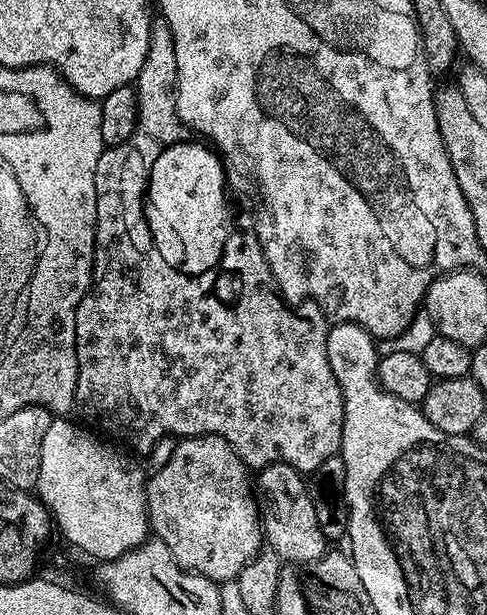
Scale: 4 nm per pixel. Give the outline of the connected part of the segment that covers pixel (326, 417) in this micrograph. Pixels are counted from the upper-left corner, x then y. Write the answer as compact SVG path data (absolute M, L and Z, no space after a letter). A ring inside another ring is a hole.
M157 17L152 20L149 29L149 44L147 45L147 55L143 61L143 67L139 69L137 78L135 80L135 90L137 92L137 124L135 125L135 133L133 136L126 141L123 145L118 147L106 147L101 152L99 157L99 165L95 165L95 197L97 198L97 228L95 229L95 241L93 242L93 282L89 285L88 293L83 297L83 301L77 307L75 313L75 345L77 346L77 384L71 390L71 399L75 404L77 403L77 411L86 419L84 422L88 424L90 428L102 431L102 436L108 437L110 440L122 439L129 447L134 447L135 450L141 451L141 453L148 453L153 448L153 443L157 439L164 439L166 437L188 437L191 435L218 435L223 437L226 441L231 444L235 449L237 456L245 462L246 468L249 469L260 469L271 465L272 463L286 463L291 465L297 471L302 473L311 473L315 469L319 469L319 465L323 465L323 461L327 461L327 457L338 454L341 450L341 442L343 441L343 421L345 420L345 402L341 396L341 387L337 384L337 378L335 373L331 373L331 365L327 361L327 337L329 336L329 329L331 326L330 320L326 319L325 314L321 312L321 306L314 303L312 299L302 299L297 302L290 302L282 295L281 290L277 287L275 277L271 273L271 269L267 265L267 261L263 257L263 253L259 249L253 249L250 253L250 263L245 267L245 275L220 275L217 270L221 267L221 254L225 251L225 242L229 239L229 222L233 219L233 211L229 208L229 198L231 198L230 192L227 190L227 184L225 181L225 167L221 164L221 156L217 154L216 150L212 146L206 145L204 142L196 141L197 143L191 143L192 141L185 141L190 138L191 133L183 133L183 141L177 149L179 149L179 163L181 163L181 213L175 213L175 209L163 209L163 201L155 201L155 205L159 207L159 213L157 217L161 221L155 221L153 225L153 209L147 209L145 203L143 203L143 185L145 185L145 179L147 179L147 171L149 171L149 161L143 159L143 145L141 145L141 139L143 139L143 117L159 117L161 115L161 107L171 107L171 99L175 99L177 96L177 62L175 61L175 45L173 44L173 34L171 29L165 23L164 19ZM167 223L171 223L171 231L173 233L167 233Z

